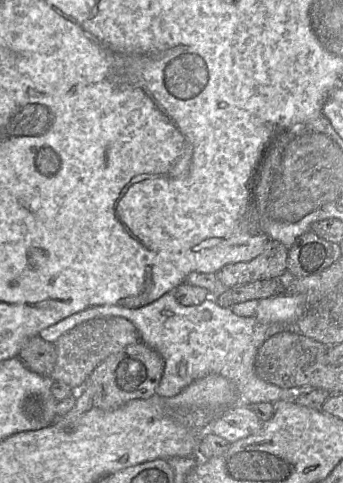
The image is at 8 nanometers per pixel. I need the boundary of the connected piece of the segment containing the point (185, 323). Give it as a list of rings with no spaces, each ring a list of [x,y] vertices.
[[[170,292],[148,305],[137,308],[119,305],[92,306],[43,329],[38,336],[54,344],[61,335],[82,322],[104,316],[119,316],[131,321],[137,328],[141,340],[161,355],[164,360],[164,372],[156,393],[160,397],[174,397],[194,381],[210,374],[221,375],[235,386],[238,392],[237,405],[296,400],[298,397],[298,391],[294,388],[281,388],[258,379],[255,376],[254,365],[257,350],[265,339],[283,330],[293,330],[293,326],[262,325],[255,316],[239,316],[213,298],[199,305],[186,306]]]

